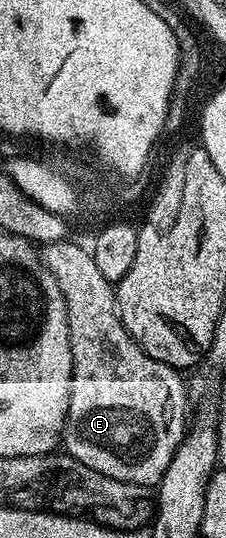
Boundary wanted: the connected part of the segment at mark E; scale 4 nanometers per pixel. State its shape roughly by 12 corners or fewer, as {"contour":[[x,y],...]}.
{"contour":[[43,248],[73,359],[64,451],[156,486],[187,431],[178,369],[127,334],[92,251]]}

